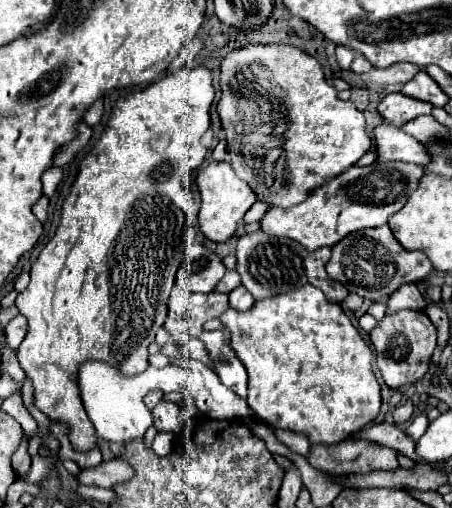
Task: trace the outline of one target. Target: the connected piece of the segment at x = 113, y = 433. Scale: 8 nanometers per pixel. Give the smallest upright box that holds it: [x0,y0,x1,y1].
[77,362,187,444]

